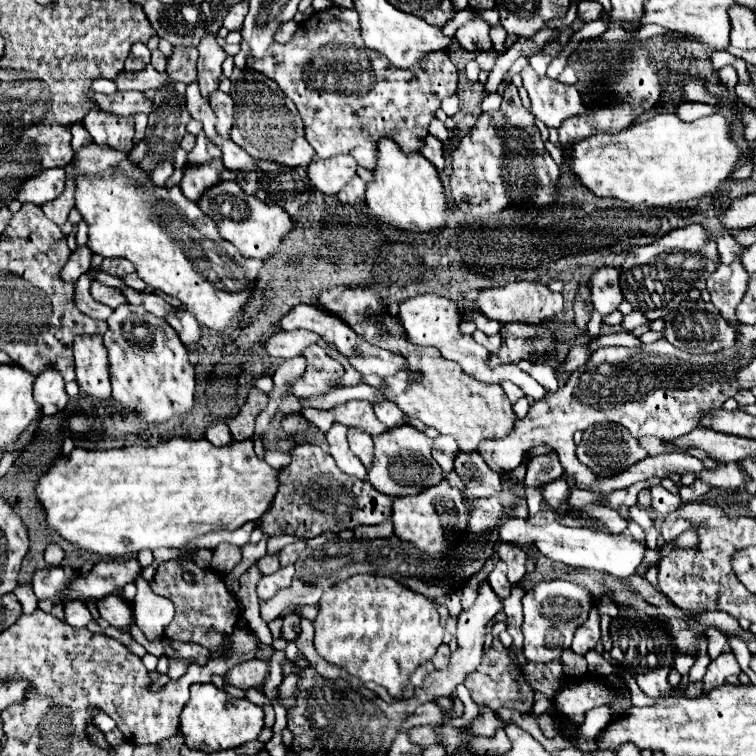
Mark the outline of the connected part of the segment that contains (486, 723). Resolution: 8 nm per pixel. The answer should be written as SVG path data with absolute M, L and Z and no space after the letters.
M484 708L484 710L480 710L480 718L472 724L470 736L478 736L478 734L492 736L492 732L494 732L496 728L502 728L502 726L504 726L504 724L496 720L494 712L492 712L492 710L488 710L488 708Z

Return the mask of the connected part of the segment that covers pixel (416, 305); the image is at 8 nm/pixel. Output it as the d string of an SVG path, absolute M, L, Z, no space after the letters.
M422 294L422 296L414 296L406 302L400 304L400 310L398 310L398 320L400 320L400 326L404 328L404 334L408 336L408 340L412 340L412 344L416 346L432 346L432 348L438 348L442 352L444 358L460 364L460 368L480 380L480 382L490 382L490 384L500 384L504 380L510 380L514 382L516 386L520 386L524 390L524 394L528 398L534 398L534 400L544 400L544 396L548 394L544 386L540 386L530 374L522 372L518 368L518 364L500 364L500 366L490 366L488 364L488 356L490 352L476 344L472 340L472 336L462 336L460 330L458 330L458 324L460 324L460 318L462 318L462 312L458 308L456 302L448 300L448 298L442 298L442 296L436 296L436 294Z

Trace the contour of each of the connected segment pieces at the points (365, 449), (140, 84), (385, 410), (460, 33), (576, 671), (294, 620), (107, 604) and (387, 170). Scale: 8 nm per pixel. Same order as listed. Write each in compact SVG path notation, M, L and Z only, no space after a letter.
M350 428L348 430L348 444L350 444L350 450L360 458L364 468L366 470L372 468L372 450L374 450L372 438L358 428Z
M146 66L140 72L132 72L132 74L122 72L116 78L116 84L118 84L118 90L124 90L124 92L126 90L142 90L142 92L146 92L150 88L160 90L160 88L164 88L164 84L172 86L174 82L168 78L166 72L158 72L152 66Z
M382 402L382 404L374 406L374 412L376 412L377 418L380 418L386 424L388 429L396 428L396 426L402 426L404 424L402 412L392 402Z
M474 18L456 30L456 40L466 52L472 52L472 54L478 54L478 50L490 52L494 46L492 46L488 30L490 26L484 20Z
M572 648L562 652L562 662L564 662L564 672L566 676L582 676L588 672L588 662L582 654L576 654Z
M288 614L284 618L284 624L282 624L282 636L286 640L292 640L300 634L300 618L296 614Z
M106 596L98 600L98 612L114 628L130 628L134 624L132 606L120 596Z
M390 138L378 142L378 166L372 182L366 184L366 204L382 222L404 230L408 234L424 234L444 226L446 222L446 194L438 170L420 154L402 154Z

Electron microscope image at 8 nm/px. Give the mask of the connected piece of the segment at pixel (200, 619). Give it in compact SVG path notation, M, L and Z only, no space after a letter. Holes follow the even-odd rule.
M192 558L190 560L168 560L156 568L156 574L154 574L154 580L150 582L150 588L156 594L172 600L172 604L176 606L174 620L164 630L164 634L168 638L198 642L214 654L226 652L222 638L224 638L224 634L230 634L234 624L238 622L238 600L224 586L224 580L218 572L198 568ZM184 572L194 574L194 584L184 582L184 578L182 578Z

